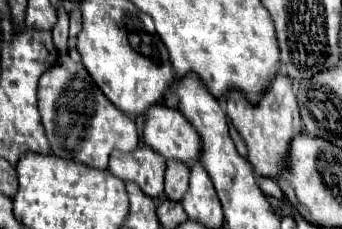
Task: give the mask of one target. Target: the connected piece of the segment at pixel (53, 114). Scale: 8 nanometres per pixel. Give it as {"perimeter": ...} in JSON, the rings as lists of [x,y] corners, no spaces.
{"perimeter":[[[62,58],[56,66],[42,74],[38,84],[38,110],[50,142],[52,154],[60,158],[74,158],[92,168],[104,170],[108,166],[108,156],[112,150],[130,152],[138,146],[138,130],[134,120],[116,110],[102,90],[92,82],[90,74],[80,62]]]}

